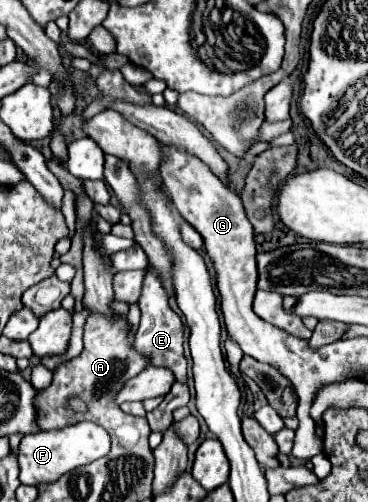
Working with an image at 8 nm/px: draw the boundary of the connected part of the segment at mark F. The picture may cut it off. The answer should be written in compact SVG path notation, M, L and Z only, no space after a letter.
M76 423L68 425L64 429L50 429L50 431L38 431L32 435L26 435L18 447L18 463L20 463L20 481L24 485L42 485L58 481L60 475L80 467L88 465L100 457L104 457L110 451L110 437L108 433L98 427L96 423Z

